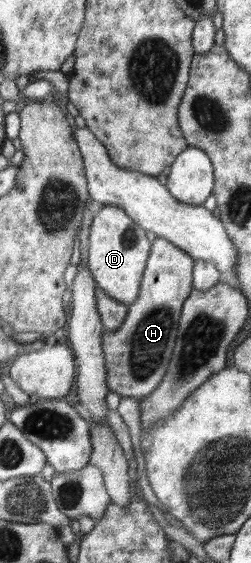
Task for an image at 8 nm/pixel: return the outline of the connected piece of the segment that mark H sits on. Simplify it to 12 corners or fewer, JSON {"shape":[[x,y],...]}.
{"shape":[[153,241],[135,302],[102,336],[110,392],[163,380],[195,261]]}

